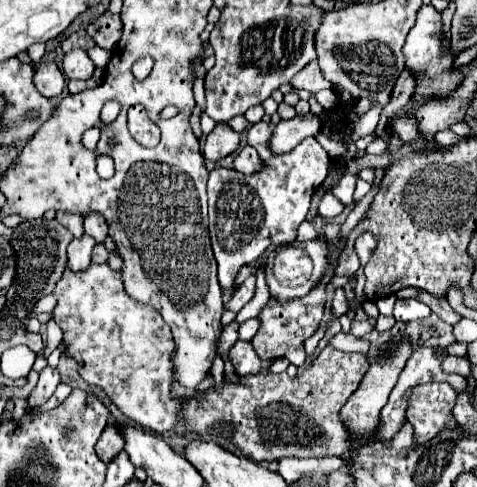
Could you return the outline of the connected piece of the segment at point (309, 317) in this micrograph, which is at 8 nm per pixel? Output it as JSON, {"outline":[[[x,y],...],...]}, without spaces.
{"outline":[[[338,234],[336,238],[328,240],[328,268],[320,280],[320,284],[316,284],[316,288],[312,292],[308,292],[302,298],[296,300],[288,300],[288,302],[278,302],[276,298],[270,296],[268,304],[260,310],[258,320],[260,320],[260,328],[256,332],[256,336],[252,338],[252,346],[256,350],[256,354],[262,360],[272,360],[272,358],[288,358],[294,366],[302,366],[306,360],[306,352],[304,352],[304,340],[310,338],[318,324],[322,322],[322,314],[324,314],[324,302],[326,302],[326,284],[332,280],[336,264],[338,264],[338,256],[342,252],[346,244],[346,236]]]}

